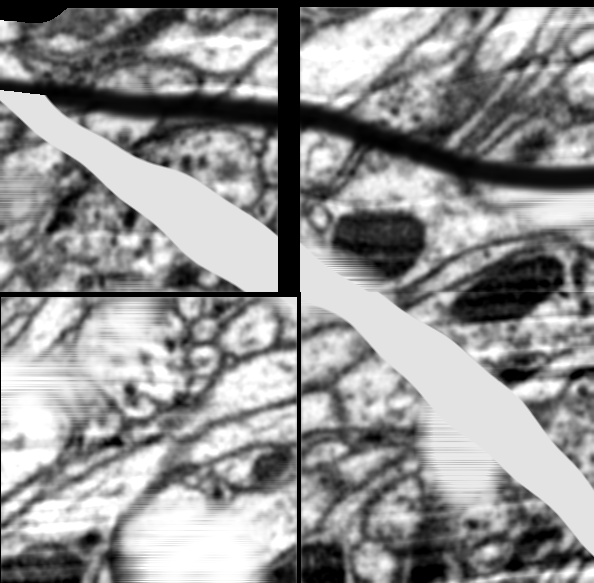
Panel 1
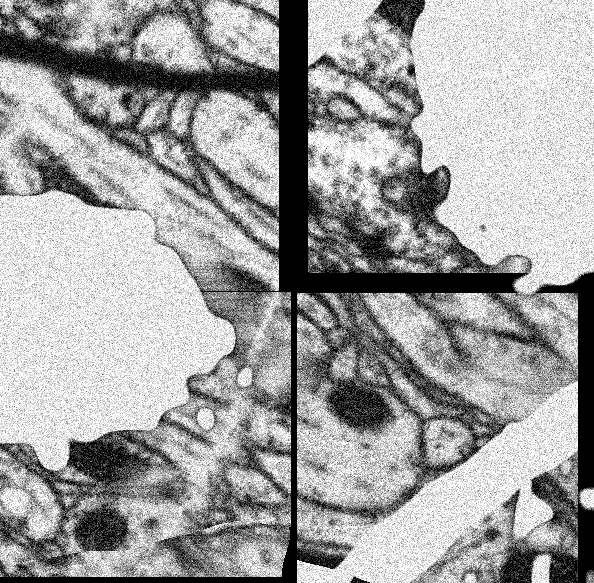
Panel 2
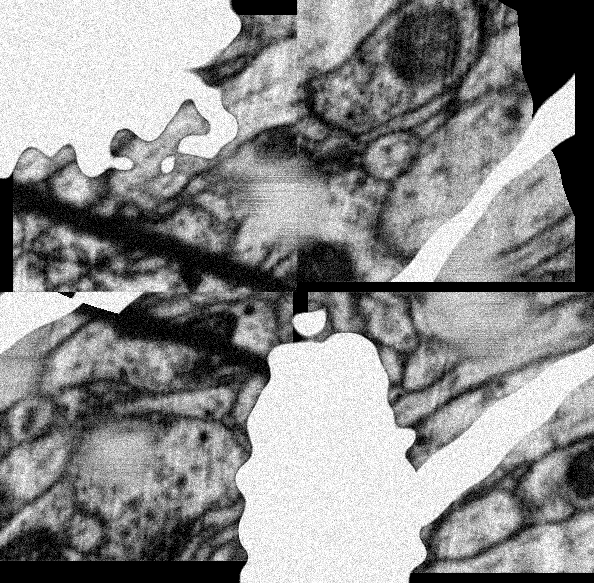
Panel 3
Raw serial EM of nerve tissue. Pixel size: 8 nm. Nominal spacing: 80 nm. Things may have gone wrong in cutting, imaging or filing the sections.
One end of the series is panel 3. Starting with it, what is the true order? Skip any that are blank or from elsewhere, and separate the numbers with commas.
3, 1, 2

